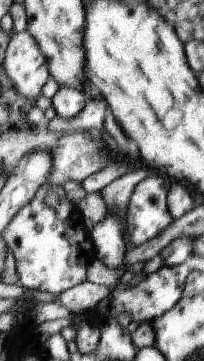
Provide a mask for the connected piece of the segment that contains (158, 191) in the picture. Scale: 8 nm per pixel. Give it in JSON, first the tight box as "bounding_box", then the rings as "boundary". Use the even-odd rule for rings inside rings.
{"bounding_box":[126,172,173,248],"boundary":[[[154,172],[135,186],[126,215],[127,235],[133,248],[147,243],[171,225],[173,217],[167,209],[170,187],[169,177]]]}

